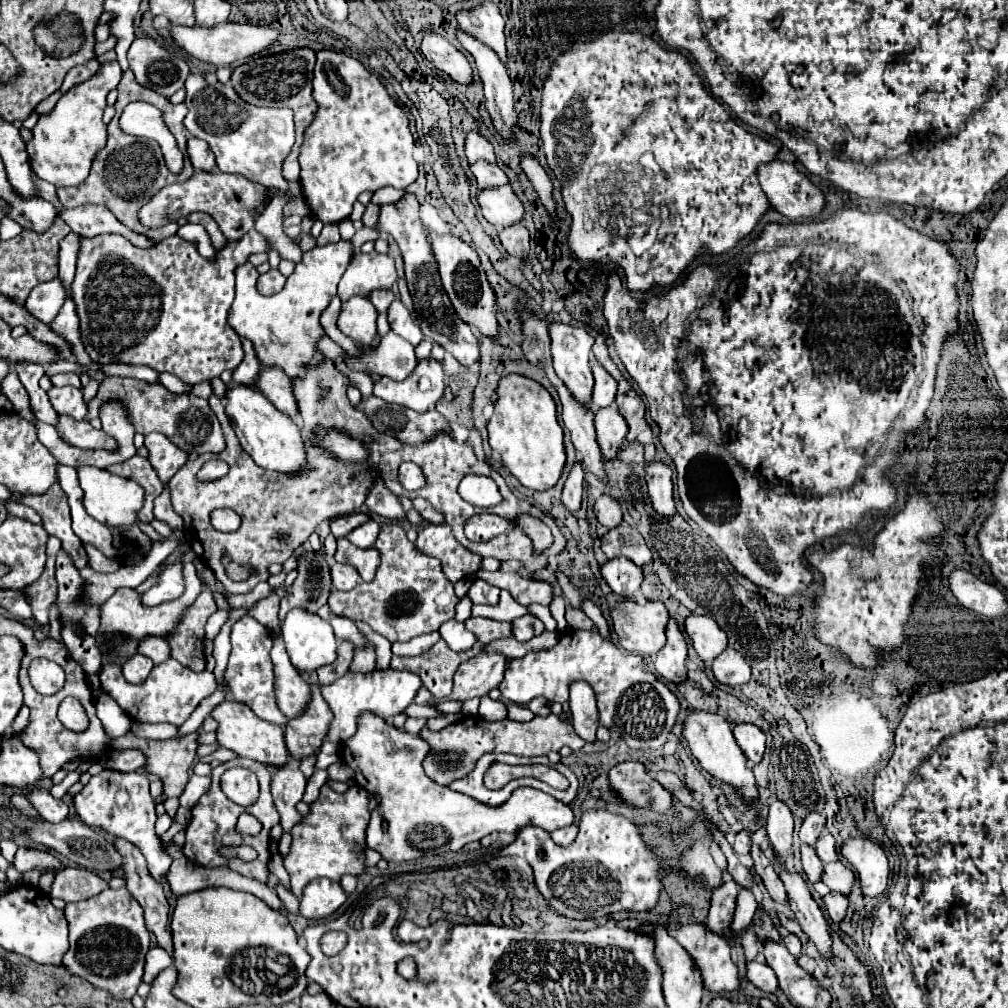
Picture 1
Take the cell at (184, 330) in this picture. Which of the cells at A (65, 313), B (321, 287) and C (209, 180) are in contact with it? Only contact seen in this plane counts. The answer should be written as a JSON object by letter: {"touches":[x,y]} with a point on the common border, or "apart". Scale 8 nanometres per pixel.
{"A":{"touches":[79,333]},"B":{"touches":[233,301]},"C":{"touches":[242,236]}}

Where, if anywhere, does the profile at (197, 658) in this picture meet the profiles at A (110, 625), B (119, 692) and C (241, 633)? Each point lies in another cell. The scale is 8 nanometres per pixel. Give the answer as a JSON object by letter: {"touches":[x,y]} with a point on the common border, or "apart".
{"A":{"touches":[184,610]},"B":{"touches":[186,666]},"C":"apart"}

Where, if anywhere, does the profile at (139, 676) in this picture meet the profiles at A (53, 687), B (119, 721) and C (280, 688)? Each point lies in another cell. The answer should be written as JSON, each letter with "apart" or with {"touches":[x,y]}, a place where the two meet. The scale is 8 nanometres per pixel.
{"A":"apart","B":"apart","C":"apart"}

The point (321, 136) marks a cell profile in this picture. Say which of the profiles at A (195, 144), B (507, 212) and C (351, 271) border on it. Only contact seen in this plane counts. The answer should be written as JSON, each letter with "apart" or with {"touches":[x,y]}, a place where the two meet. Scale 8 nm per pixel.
{"A":"apart","B":"apart","C":"apart"}

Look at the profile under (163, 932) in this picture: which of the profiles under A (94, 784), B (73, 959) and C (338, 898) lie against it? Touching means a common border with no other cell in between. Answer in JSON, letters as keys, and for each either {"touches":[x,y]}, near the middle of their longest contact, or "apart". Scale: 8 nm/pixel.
{"A":{"touches":[143,856]},"B":{"touches":[141,908]},"C":"apart"}

